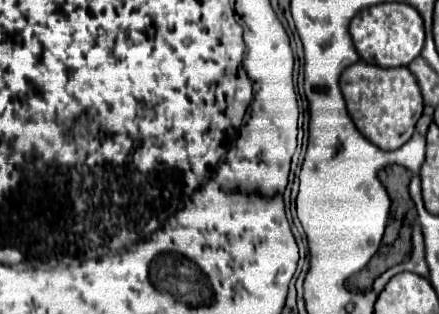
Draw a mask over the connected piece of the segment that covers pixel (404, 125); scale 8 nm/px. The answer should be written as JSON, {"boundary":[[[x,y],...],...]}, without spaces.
{"boundary":[[[359,60],[353,66],[345,68],[345,72],[341,74],[341,92],[347,102],[349,116],[353,118],[357,130],[381,150],[397,150],[399,146],[403,146],[413,136],[415,124],[423,114],[423,96],[409,68],[381,68],[381,66],[373,66],[373,64]]]}

